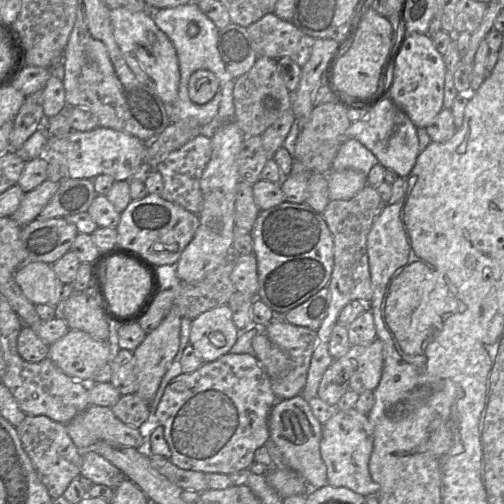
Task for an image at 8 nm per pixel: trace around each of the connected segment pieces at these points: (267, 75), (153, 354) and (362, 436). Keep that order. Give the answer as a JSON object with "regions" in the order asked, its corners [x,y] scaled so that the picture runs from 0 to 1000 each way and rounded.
{"regions":[[[[512,115],[500,135],[466,157],[464,165],[464,238],[484,270],[518,270],[569,216],[577,214],[579,187],[556,151],[550,117]]],[[[341,607],[315,647],[264,696],[274,750],[268,782],[296,800],[296,808],[353,698],[359,635],[353,609]]],[[[706,810],[667,815],[639,843],[635,877],[635,899],[647,921],[651,960],[661,966],[687,966],[720,986],[750,982],[752,962],[738,952],[730,927],[738,891],[740,857],[730,825]]]]}

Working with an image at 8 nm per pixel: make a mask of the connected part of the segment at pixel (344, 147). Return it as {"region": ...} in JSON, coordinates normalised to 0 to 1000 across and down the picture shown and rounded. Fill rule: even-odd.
{"region":[[[706,276],[683,282],[667,304],[657,337],[698,335],[730,347],[734,335],[750,325],[748,312]]]}

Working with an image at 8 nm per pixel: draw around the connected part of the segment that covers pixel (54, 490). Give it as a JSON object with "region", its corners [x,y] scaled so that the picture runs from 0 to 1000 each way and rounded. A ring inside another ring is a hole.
{"region":[[[52,823],[32,847],[46,889],[63,915],[79,952],[103,990],[125,982],[147,948],[159,946],[163,893],[155,891],[133,859],[131,841],[105,835],[93,825]]]}

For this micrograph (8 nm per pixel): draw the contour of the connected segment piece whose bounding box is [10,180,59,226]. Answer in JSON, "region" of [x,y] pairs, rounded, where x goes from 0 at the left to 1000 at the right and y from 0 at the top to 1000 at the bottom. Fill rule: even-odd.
{"region":[[[89,357],[46,387],[36,415],[20,431],[40,448],[60,442],[75,431],[115,373],[117,363]]]}

